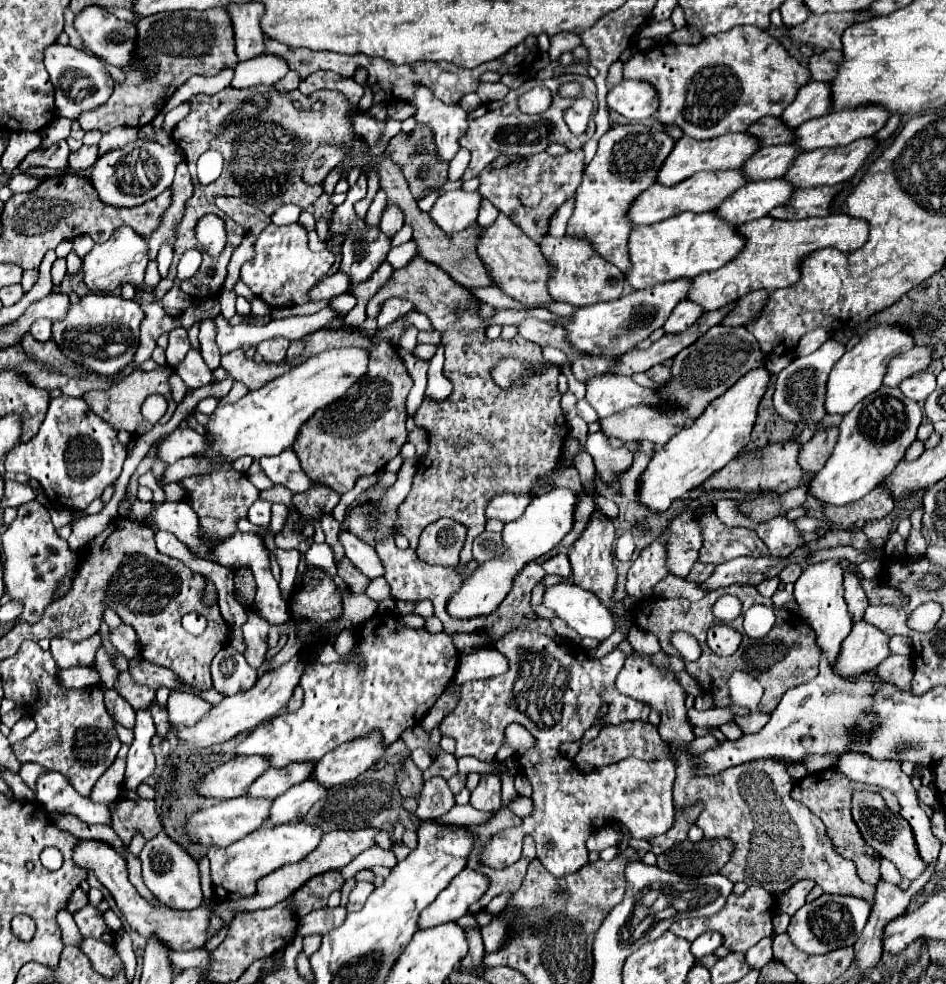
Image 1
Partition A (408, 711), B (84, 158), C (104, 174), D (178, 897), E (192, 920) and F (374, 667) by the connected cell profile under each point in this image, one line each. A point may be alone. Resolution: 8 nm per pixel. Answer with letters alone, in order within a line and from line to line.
A F
B
C
D
E

